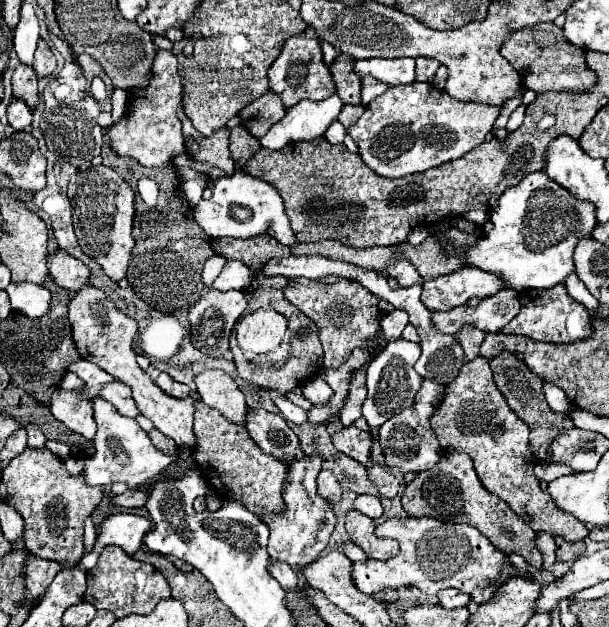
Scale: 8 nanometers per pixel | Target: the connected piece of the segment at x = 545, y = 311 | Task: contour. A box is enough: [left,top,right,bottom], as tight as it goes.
[501,284,593,342]

